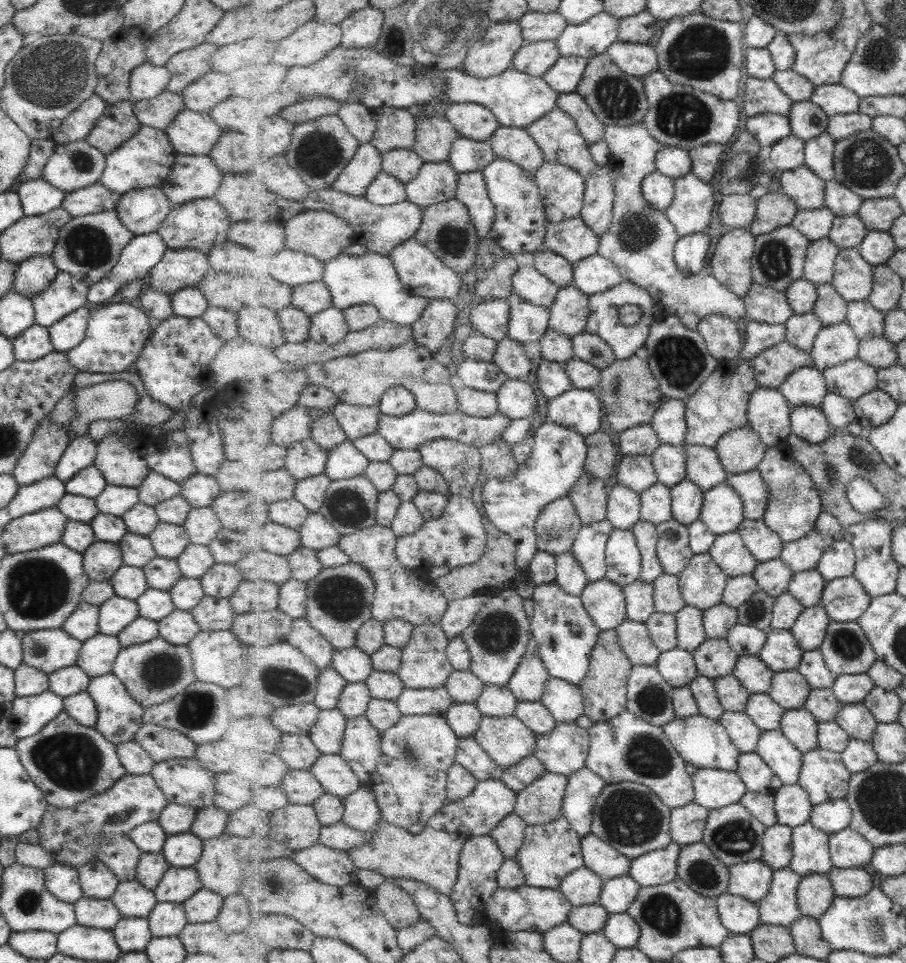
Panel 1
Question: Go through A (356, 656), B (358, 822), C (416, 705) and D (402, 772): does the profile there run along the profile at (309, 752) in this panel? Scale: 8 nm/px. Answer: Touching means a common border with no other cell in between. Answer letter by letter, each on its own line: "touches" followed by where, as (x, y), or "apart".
A: apart
B: apart
C: apart
D: apart

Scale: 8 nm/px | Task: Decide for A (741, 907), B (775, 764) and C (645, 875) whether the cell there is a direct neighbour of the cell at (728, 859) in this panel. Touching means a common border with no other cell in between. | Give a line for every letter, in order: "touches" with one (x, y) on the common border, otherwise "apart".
A: apart
B: apart
C: apart

